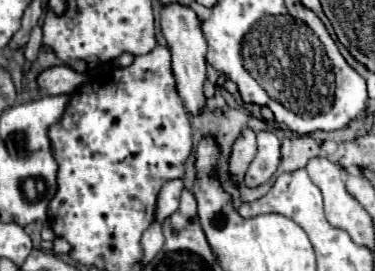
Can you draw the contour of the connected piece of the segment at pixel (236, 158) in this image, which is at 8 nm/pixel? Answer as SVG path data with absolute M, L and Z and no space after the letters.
M243 130L241 136L235 140L231 146L231 156L229 156L229 178L235 186L239 186L245 178L245 172L257 152L255 144L255 132L253 130Z

